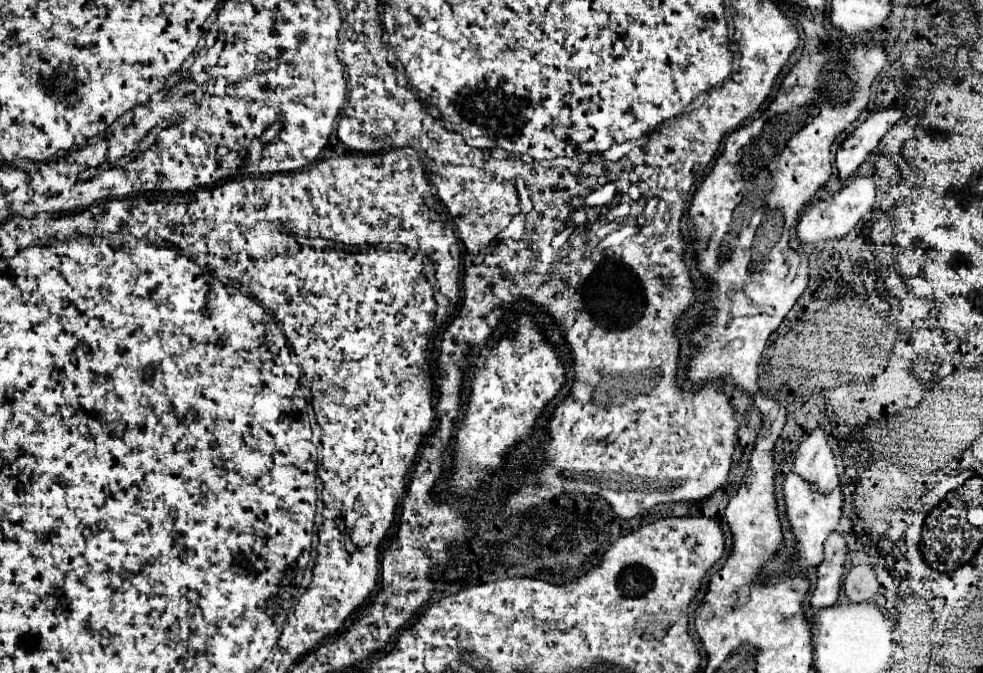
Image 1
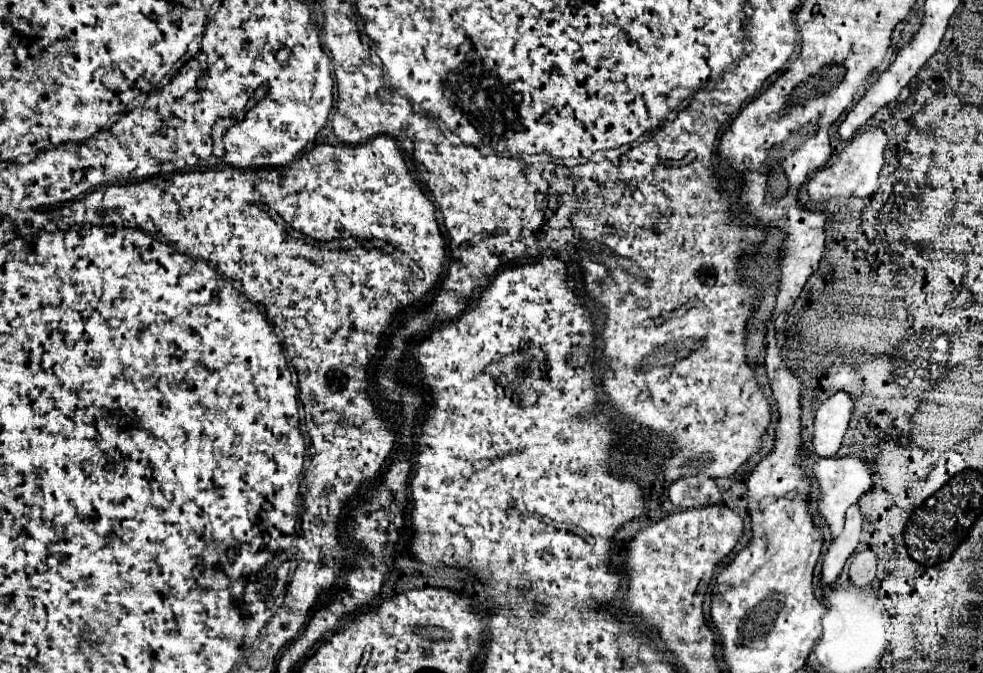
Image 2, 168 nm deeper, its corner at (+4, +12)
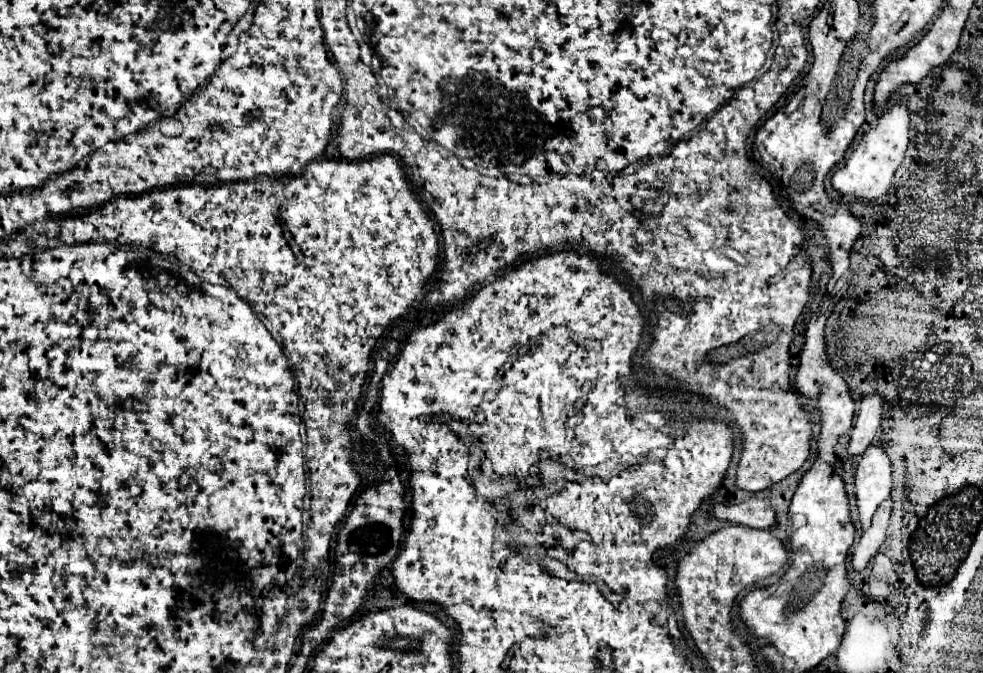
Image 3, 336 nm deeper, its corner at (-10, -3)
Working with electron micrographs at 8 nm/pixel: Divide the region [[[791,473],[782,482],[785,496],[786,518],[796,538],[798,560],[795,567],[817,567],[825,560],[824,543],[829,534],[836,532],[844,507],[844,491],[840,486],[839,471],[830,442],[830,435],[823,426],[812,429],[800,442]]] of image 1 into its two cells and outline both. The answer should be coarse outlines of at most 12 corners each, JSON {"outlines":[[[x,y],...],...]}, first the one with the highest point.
{"outlines":[[[826,428],[797,450],[794,473],[824,493],[840,486]],[[797,473],[782,482],[795,567],[817,567],[844,507]]]}

